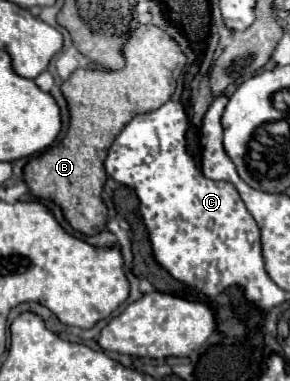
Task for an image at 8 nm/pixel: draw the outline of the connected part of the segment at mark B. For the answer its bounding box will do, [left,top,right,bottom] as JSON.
[25,25,187,235]

